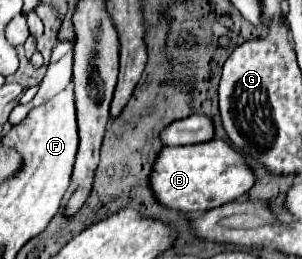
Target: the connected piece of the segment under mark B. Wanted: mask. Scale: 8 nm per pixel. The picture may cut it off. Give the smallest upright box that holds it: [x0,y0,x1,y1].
[152,140,256,212]

